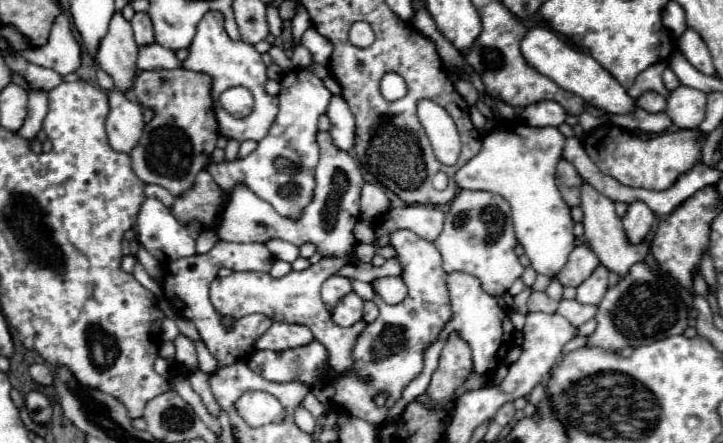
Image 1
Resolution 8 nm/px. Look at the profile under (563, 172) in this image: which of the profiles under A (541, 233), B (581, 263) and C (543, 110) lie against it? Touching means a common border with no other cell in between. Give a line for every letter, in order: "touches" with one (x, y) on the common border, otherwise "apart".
A: touches (558, 187)
B: apart
C: apart

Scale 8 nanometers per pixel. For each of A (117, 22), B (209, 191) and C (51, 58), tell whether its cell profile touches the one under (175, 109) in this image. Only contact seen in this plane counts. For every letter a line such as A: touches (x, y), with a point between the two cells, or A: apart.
A: touches (135, 80)
B: touches (192, 183)
C: apart

